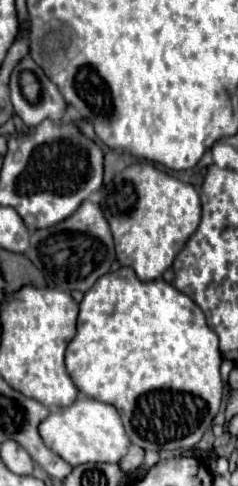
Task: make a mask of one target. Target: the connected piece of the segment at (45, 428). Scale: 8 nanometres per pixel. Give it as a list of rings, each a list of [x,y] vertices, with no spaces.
[[[86,397],[76,399],[70,407],[52,411],[48,419],[40,423],[40,435],[44,443],[72,467],[82,463],[120,463],[130,447],[118,409],[114,405]]]

